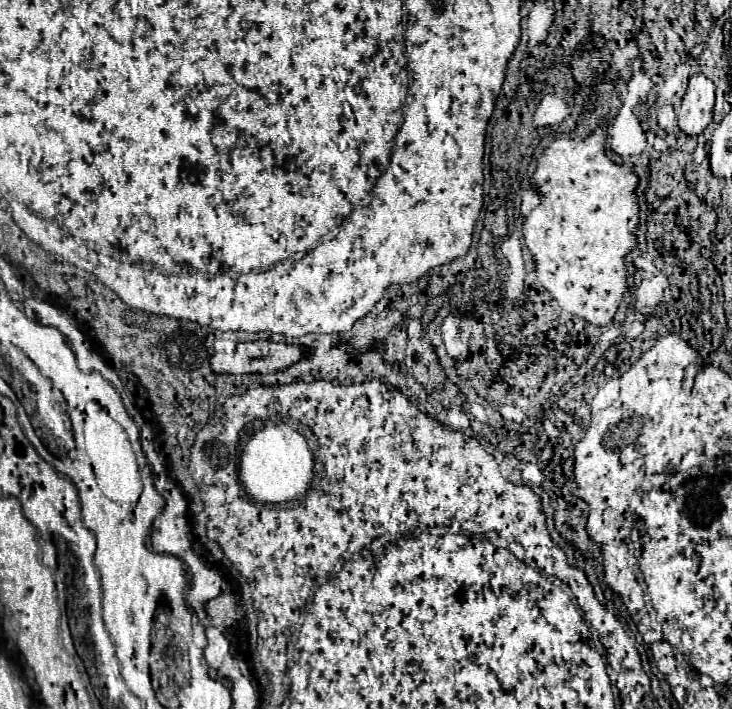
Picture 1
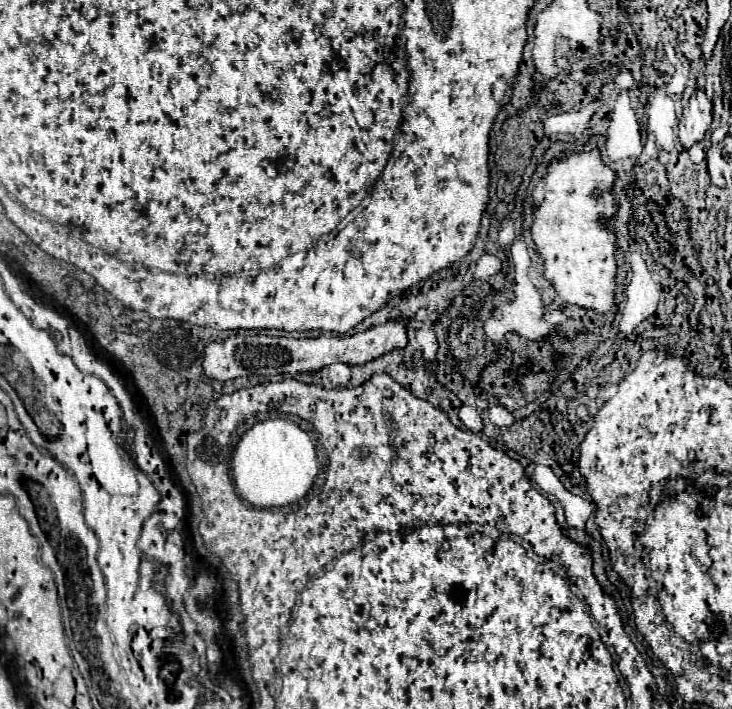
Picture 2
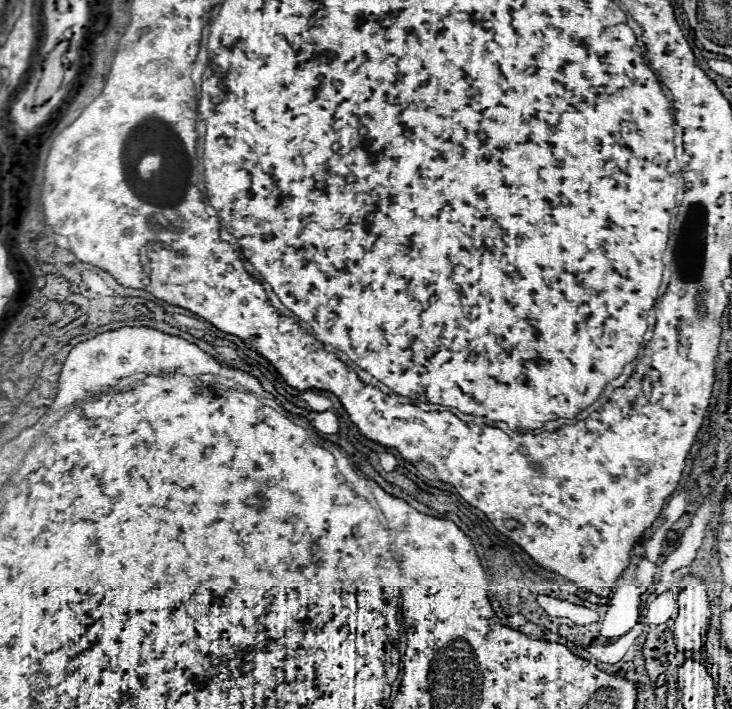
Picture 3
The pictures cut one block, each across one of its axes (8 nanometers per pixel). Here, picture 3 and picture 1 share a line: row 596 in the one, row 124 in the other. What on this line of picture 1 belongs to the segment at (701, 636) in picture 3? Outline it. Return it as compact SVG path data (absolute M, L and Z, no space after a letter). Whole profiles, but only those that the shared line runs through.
M704 74L690 78L686 96L678 112L678 126L688 136L700 136L712 122L714 108L714 82Z

